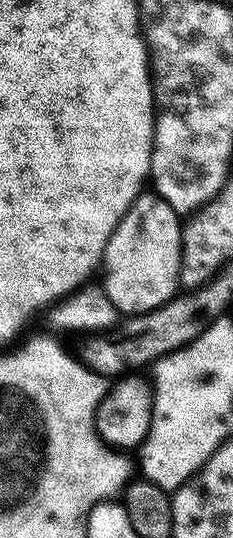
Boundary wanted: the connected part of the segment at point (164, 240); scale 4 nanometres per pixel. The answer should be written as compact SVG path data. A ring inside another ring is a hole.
M142 193L127 209L107 241L103 272L105 296L122 316L144 317L178 294L181 282L182 216L156 193Z

